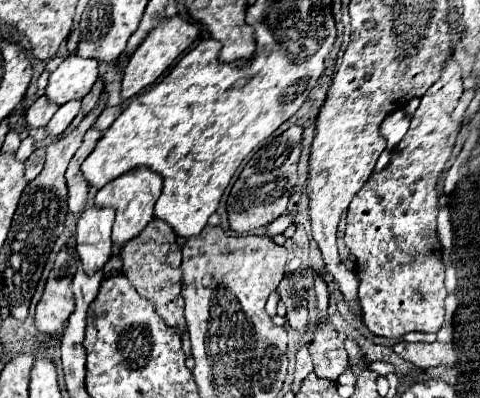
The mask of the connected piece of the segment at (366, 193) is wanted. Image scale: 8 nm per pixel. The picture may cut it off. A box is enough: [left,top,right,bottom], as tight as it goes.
[345,61,463,337]

